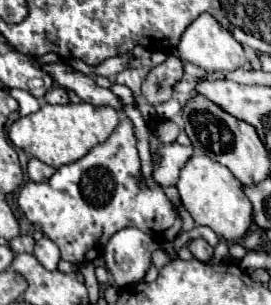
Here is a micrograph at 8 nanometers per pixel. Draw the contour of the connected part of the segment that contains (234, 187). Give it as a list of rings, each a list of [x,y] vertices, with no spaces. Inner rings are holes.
[[[194,155],[180,171],[176,187],[180,191],[182,205],[192,215],[196,225],[210,227],[218,237],[224,237],[228,243],[246,237],[252,225],[252,203],[250,199],[246,199],[242,183],[238,183],[238,179],[234,179],[234,175],[226,167],[208,159],[206,155]]]

